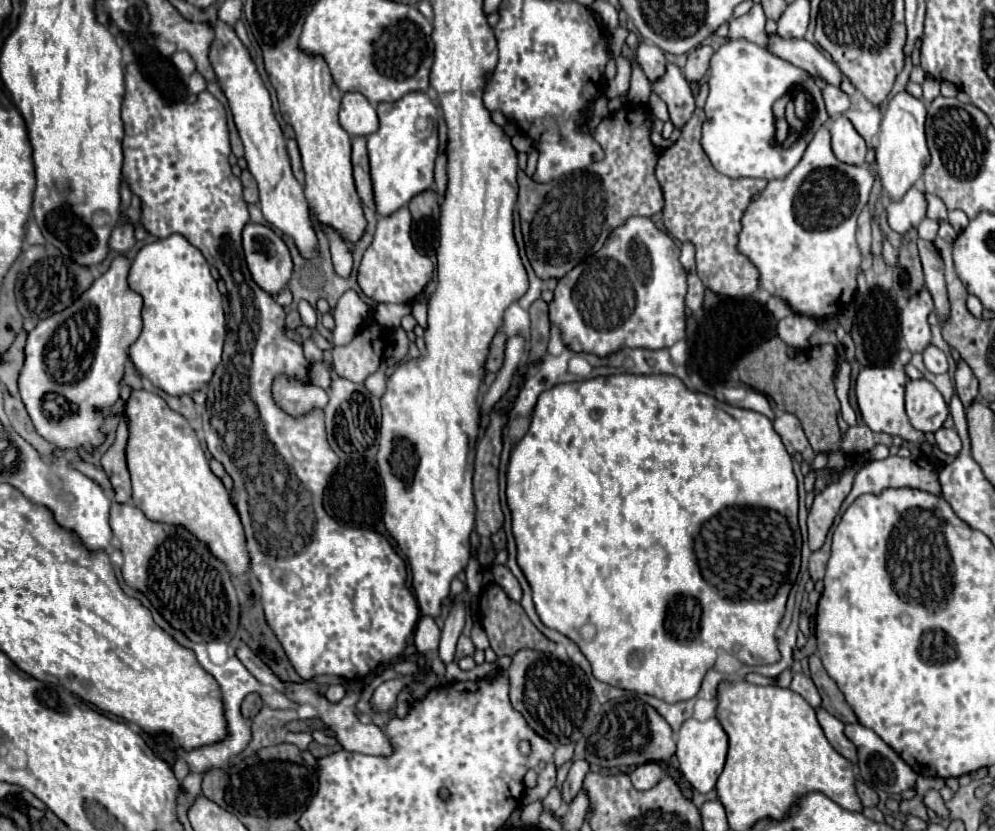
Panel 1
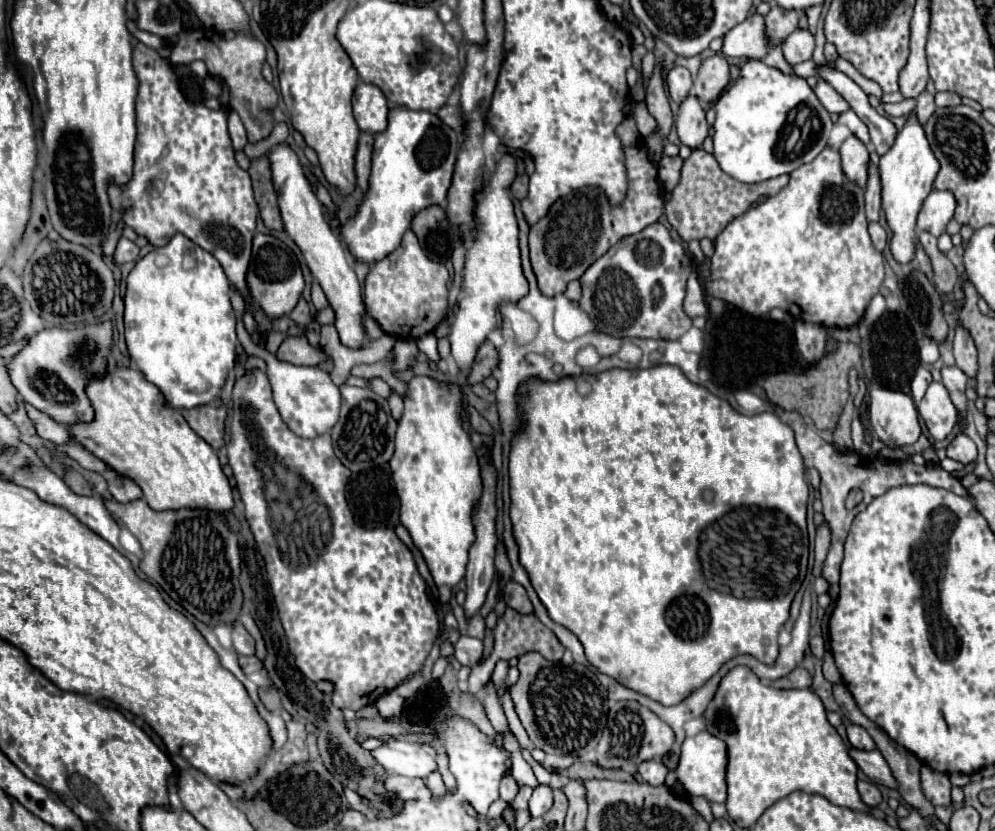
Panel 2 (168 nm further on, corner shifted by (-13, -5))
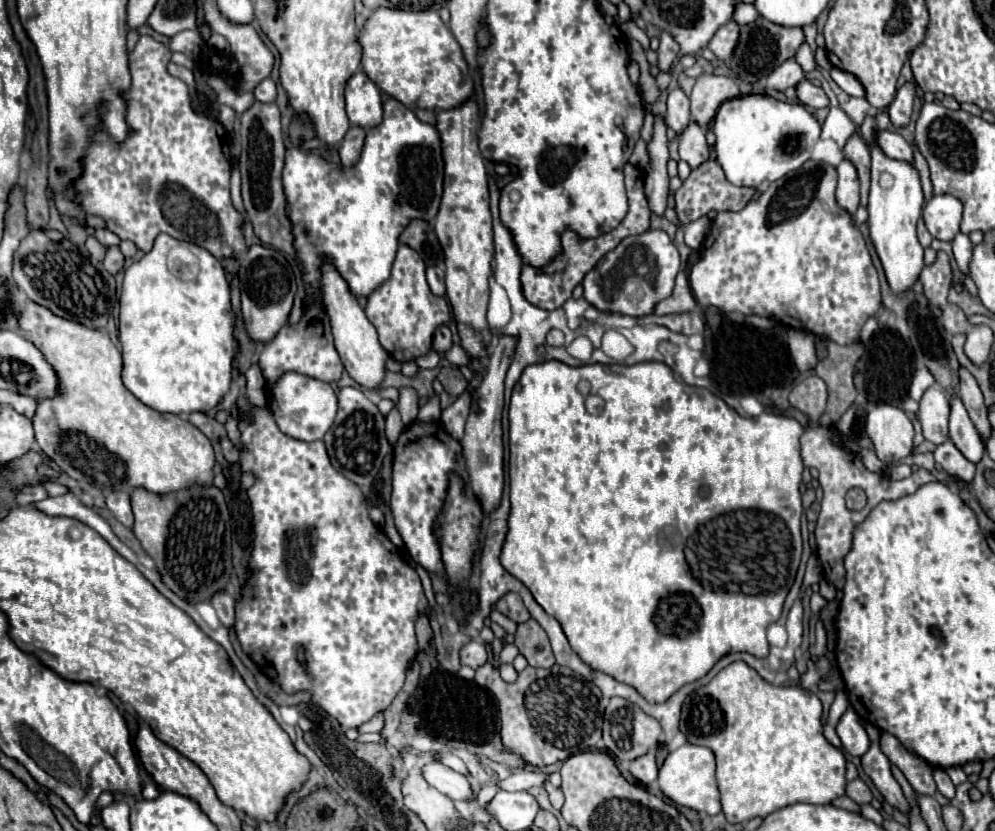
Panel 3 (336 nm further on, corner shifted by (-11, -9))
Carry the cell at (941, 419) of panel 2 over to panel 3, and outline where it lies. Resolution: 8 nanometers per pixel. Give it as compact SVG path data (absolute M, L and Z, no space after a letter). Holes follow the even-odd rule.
M930 386L918 408L918 418L924 430L924 438L942 444L948 440L948 416L950 416L950 404L948 394L940 386Z

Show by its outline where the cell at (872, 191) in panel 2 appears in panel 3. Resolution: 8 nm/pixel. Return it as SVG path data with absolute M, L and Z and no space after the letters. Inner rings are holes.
M854 134L846 148L844 148L844 158L848 158L860 176L860 194L862 194L862 206L868 206L868 188L870 188L870 148L866 142Z

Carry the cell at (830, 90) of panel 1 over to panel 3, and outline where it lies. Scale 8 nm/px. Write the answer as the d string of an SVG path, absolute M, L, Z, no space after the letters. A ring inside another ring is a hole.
M808 80L798 82L796 90L798 90L798 100L804 106L810 106L810 108L828 108L830 106L830 100L828 100L826 92L820 86L810 84Z

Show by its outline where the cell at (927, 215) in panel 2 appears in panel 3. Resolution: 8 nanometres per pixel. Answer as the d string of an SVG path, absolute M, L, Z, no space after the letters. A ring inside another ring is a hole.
M932 196L932 200L924 206L922 218L932 238L952 240L960 230L962 204L954 196Z

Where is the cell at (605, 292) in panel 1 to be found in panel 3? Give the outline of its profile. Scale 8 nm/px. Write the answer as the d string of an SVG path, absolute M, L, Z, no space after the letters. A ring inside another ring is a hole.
M648 230L638 236L628 236L624 238L612 252L608 252L582 280L584 286L584 298L600 312L606 314L624 314L624 316L634 316L634 318L644 318L654 312L654 304L658 300L666 300L670 292L674 290L674 280L680 270L680 254L668 234L664 230Z

